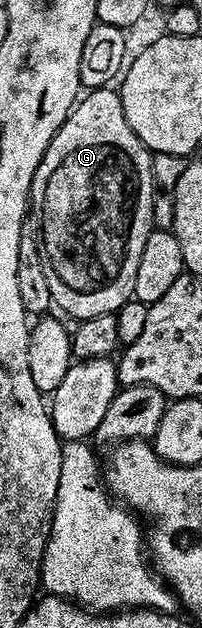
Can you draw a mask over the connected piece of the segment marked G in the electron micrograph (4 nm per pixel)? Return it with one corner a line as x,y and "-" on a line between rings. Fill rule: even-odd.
110,87
91,89
75,104
52,143
48,143
34,172
34,185
51,185
51,199
66,205
63,209
43,211
38,250
48,279
51,302
78,321
92,315
117,313
123,303
133,298
140,254
144,252
144,243
148,243
148,235
156,225
156,186
152,175
154,158
145,143
132,131
124,115
121,96
112,90
-
62,181
70,182
61,189

